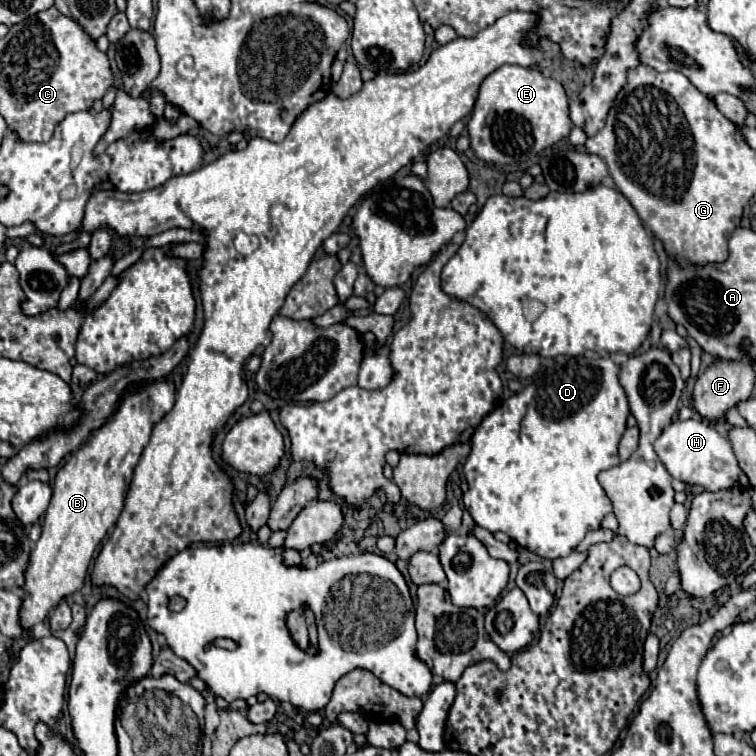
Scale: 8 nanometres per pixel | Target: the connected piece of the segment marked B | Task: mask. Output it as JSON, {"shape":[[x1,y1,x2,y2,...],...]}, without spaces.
{"shape":[[157,380,157,384,149,384,149,388,141,388,141,392,129,392,125,400,121,400,121,408,117,408,117,416,109,420,109,424,103,424,99,430,91,434,91,438,69,458,69,462,57,472,55,484,53,484,53,496,51,504,45,514,43,522,43,534,37,540,35,550,31,552,29,566,25,572,25,592,29,598,23,598,21,606,21,626,33,628,33,624,43,622,45,616,59,604,61,598,77,592,83,586,83,580,87,576,87,568,91,564,91,556,95,554,97,546,109,532,109,528,117,522,127,488,133,478,133,470,139,462,139,456,143,448,149,442,153,426,171,410,175,400,175,388,167,380]]}

